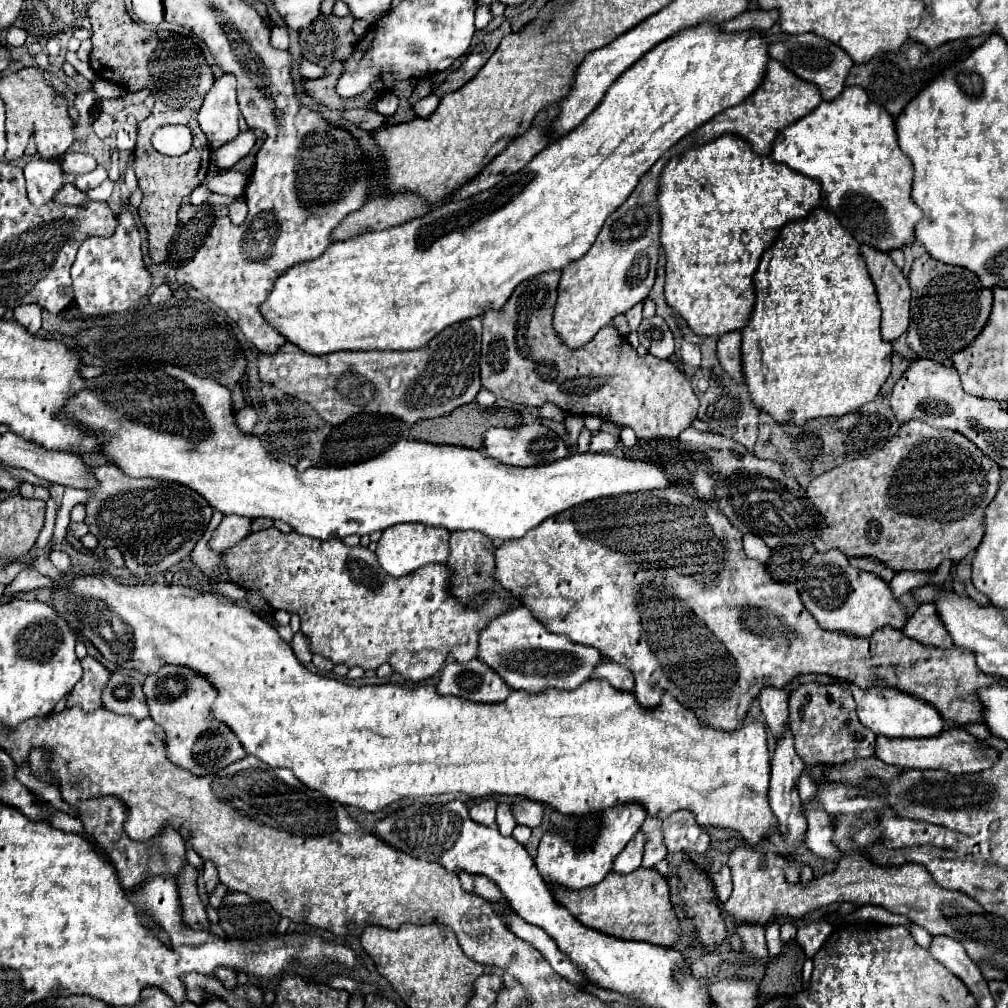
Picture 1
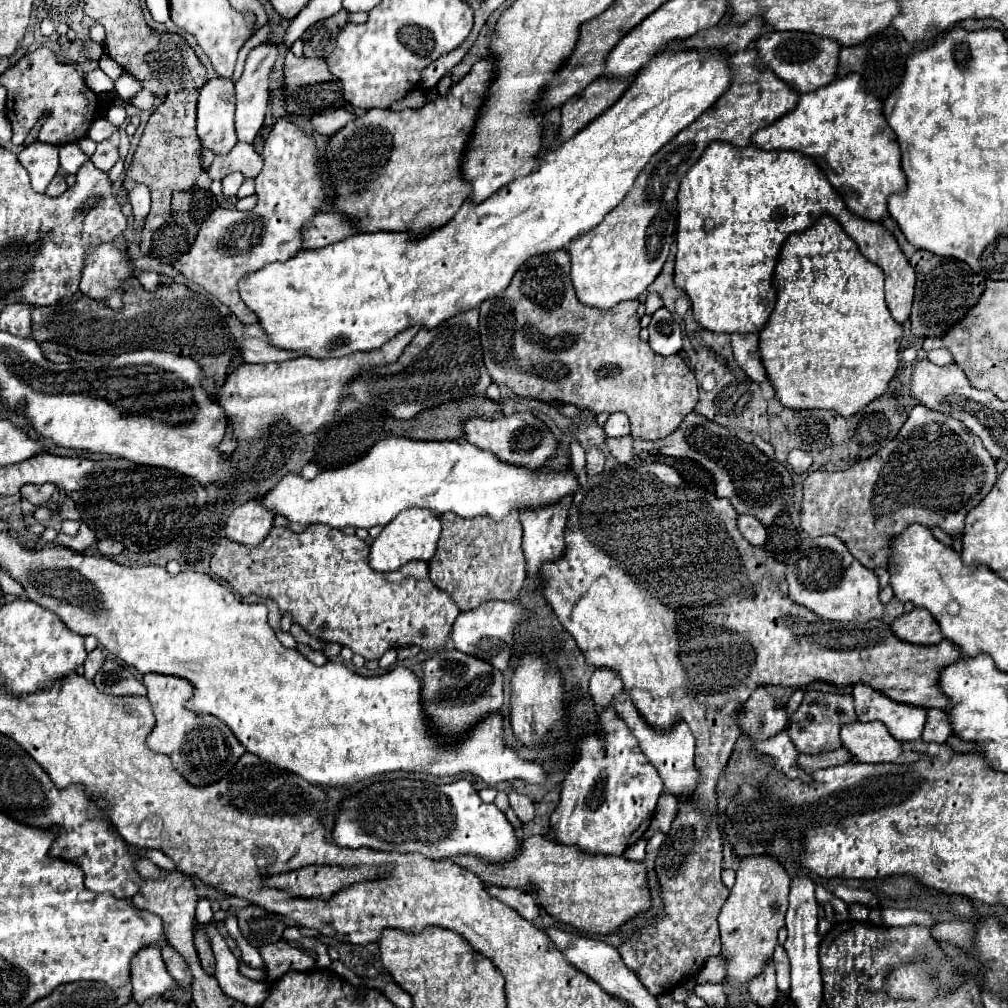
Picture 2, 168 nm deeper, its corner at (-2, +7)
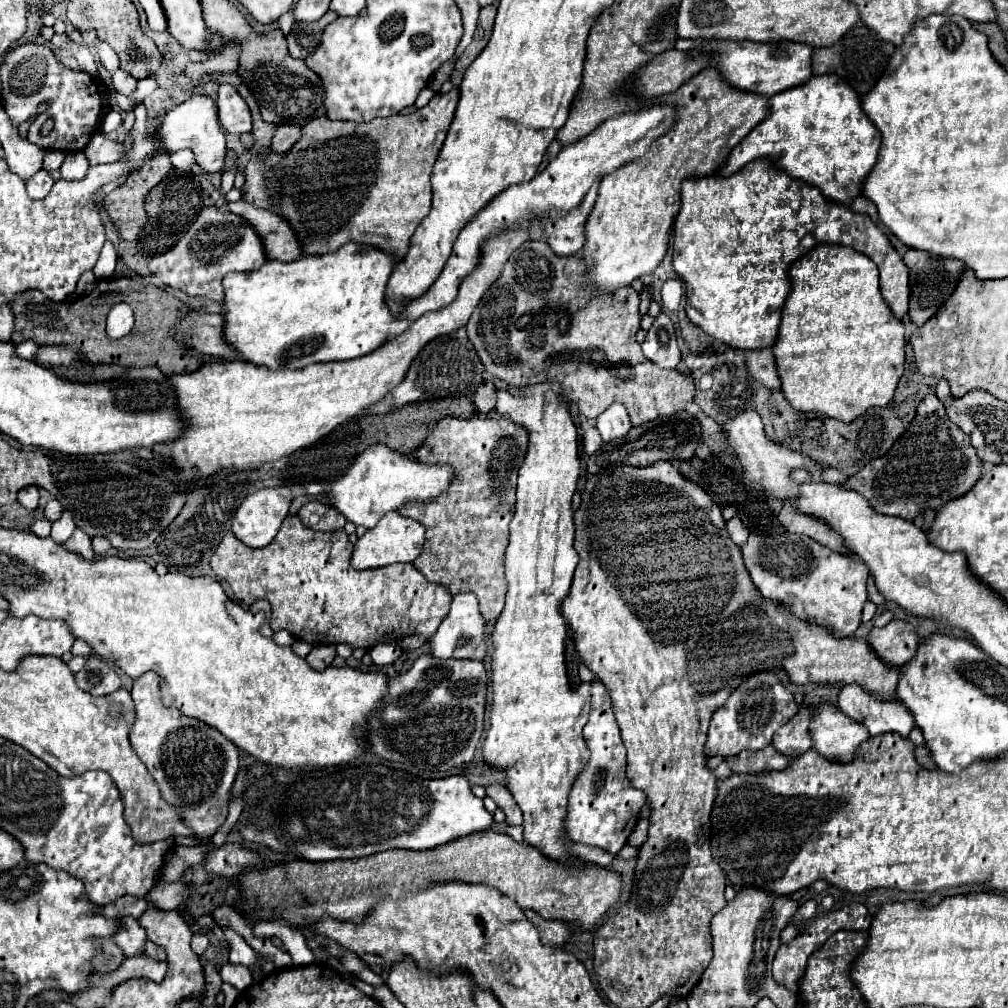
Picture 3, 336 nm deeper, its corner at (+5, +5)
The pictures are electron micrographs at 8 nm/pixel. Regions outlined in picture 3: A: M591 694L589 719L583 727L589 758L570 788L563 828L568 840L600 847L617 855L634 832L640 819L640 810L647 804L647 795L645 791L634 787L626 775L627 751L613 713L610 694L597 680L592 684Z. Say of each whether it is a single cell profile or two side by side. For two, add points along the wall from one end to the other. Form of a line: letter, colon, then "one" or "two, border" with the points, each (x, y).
A: one

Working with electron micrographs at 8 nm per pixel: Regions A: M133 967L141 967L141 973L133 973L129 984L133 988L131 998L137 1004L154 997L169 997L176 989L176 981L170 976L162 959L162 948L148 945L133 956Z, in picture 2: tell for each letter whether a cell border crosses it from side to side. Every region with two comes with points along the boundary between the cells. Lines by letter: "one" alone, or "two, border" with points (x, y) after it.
A: one

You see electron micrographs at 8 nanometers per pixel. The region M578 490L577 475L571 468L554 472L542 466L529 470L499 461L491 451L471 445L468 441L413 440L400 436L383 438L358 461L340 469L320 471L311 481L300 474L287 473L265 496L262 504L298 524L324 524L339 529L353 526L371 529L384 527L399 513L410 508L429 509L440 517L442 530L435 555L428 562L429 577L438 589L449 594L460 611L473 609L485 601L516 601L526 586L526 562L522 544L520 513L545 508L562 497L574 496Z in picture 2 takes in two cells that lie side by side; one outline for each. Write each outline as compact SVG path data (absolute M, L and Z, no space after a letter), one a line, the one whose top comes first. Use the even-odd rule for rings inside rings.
M400 436L383 438L358 461L340 469L320 471L311 481L300 474L287 473L265 496L262 504L283 515L289 522L298 524L324 524L329 528L339 529L353 526L371 529L384 527L399 513L410 508L429 509L435 514L453 512L464 519L485 516L490 520L504 520L511 511L532 511L545 508L558 502L562 497L574 496L578 490L577 475L571 468L554 472L542 466L529 470L521 466L499 461L491 451L485 451L471 445L468 441L413 440Z
M453 512L438 514L438 517L442 530L435 555L428 562L431 582L447 592L460 611L473 609L485 601L516 601L527 578L521 550L520 513L499 521L485 516L464 519Z

